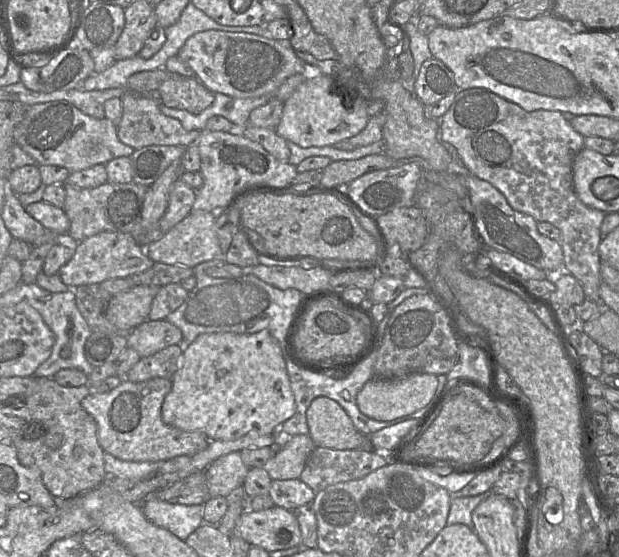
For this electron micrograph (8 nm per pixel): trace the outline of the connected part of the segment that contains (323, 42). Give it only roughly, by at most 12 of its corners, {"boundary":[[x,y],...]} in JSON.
{"boundary":[[290,22],[295,51],[318,60],[338,60],[325,36],[310,22]]}

